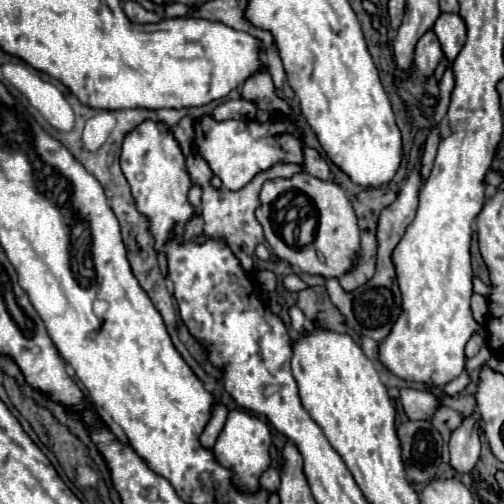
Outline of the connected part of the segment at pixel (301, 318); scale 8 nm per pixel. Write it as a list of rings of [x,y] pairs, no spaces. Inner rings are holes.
[[[298,306],[290,308],[290,320],[292,320],[292,328],[294,328],[296,336],[304,336],[308,332],[308,328],[306,328],[306,316],[304,316],[304,312]]]

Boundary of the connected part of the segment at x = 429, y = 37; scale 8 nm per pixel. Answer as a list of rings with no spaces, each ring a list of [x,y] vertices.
[[[432,30],[426,32],[416,44],[414,62],[416,62],[418,72],[422,72],[422,76],[432,76],[432,72],[436,70],[436,66],[440,64],[442,58],[444,58],[444,54],[442,54],[436,34]]]

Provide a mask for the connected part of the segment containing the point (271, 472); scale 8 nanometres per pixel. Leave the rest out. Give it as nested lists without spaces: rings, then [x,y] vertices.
[[[270,466],[270,468],[260,476],[260,484],[262,484],[266,490],[276,492],[278,486],[280,486],[280,474],[278,474],[278,470]]]

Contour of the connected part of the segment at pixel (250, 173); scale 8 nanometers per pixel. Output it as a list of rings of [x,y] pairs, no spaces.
[[[210,116],[194,122],[198,152],[206,158],[212,172],[222,180],[224,188],[240,190],[260,172],[270,170],[276,164],[304,164],[304,140],[296,122],[270,120],[260,124],[256,120],[224,120],[216,122]]]

